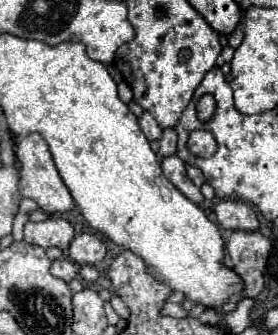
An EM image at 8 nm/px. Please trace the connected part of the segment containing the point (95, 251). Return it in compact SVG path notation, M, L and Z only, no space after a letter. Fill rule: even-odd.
M82 233L72 239L68 255L80 265L98 265L106 257L106 245L96 235Z

